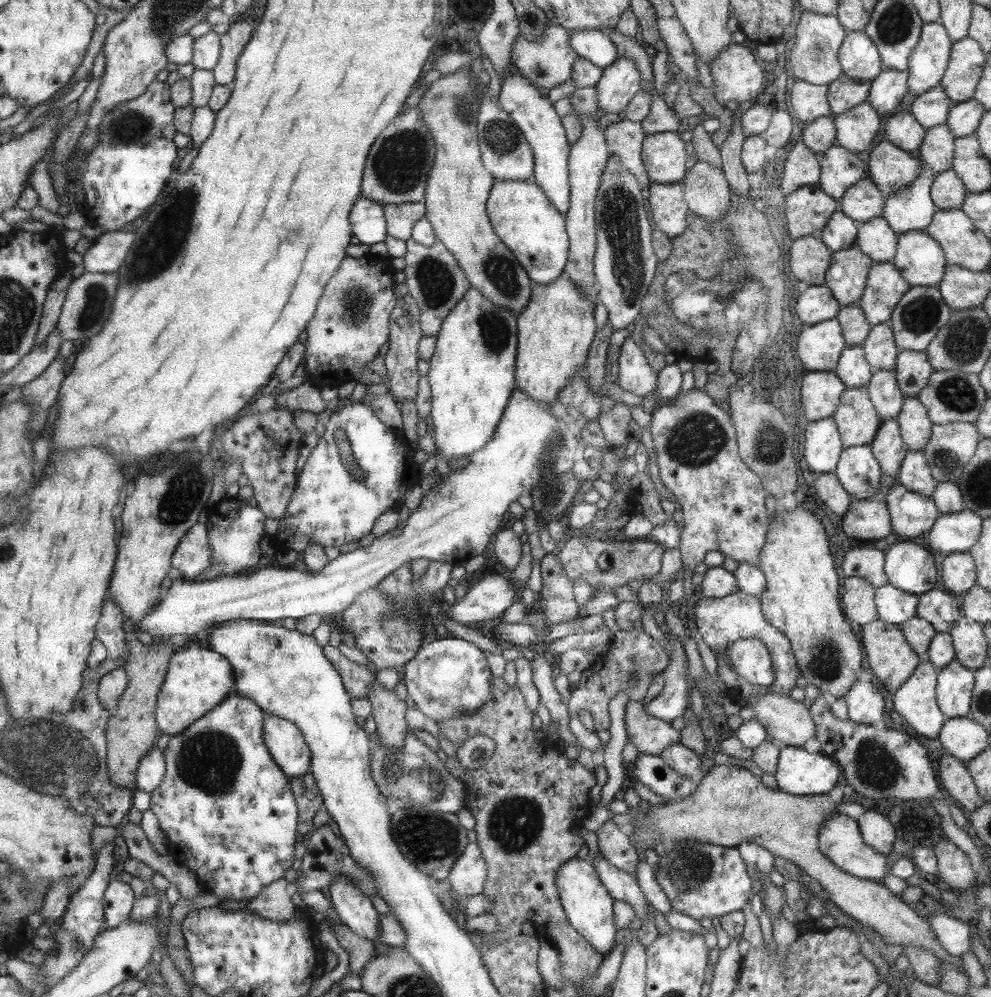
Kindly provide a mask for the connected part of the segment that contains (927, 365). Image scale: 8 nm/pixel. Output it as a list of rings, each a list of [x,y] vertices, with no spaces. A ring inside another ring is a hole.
[[[901,350],[895,373],[899,388],[906,398],[917,398],[931,380],[933,365],[926,351]]]

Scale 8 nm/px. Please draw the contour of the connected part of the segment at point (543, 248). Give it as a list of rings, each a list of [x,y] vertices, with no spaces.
[[[534,179],[525,181],[495,180],[488,199],[488,216],[500,240],[515,254],[534,283],[554,282],[570,254],[566,218]]]

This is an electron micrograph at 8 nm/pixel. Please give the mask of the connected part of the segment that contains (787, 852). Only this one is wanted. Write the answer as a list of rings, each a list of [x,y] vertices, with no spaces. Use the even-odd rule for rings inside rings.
[[[714,765],[706,773],[702,781],[695,785],[694,791],[683,799],[682,802],[668,801],[667,804],[651,806],[648,813],[641,813],[635,822],[635,833],[639,836],[640,846],[655,849],[657,842],[662,841],[666,846],[682,841],[700,841],[724,845],[725,847],[737,847],[741,842],[752,842],[770,850],[774,857],[782,857],[795,862],[803,872],[820,882],[822,888],[829,894],[840,911],[843,911],[852,919],[855,919],[862,926],[874,930],[884,940],[884,945],[918,946],[922,950],[927,949],[938,958],[942,964],[952,964],[966,974],[963,968],[962,958],[951,956],[950,953],[936,942],[936,934],[932,930],[931,922],[927,918],[920,918],[914,908],[902,901],[902,898],[894,895],[883,883],[872,879],[868,880],[852,876],[837,866],[830,857],[824,856],[819,848],[819,830],[822,828],[823,820],[827,816],[840,813],[837,809],[839,801],[830,800],[827,795],[794,796],[782,791],[765,786],[760,777],[751,773],[747,768],[730,765]]]

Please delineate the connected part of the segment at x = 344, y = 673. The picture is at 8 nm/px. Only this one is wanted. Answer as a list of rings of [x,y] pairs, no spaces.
[[[329,643],[324,647],[324,652],[341,673],[343,683],[352,699],[364,698],[371,694],[371,684],[374,682],[375,671],[344,657],[338,647]]]

